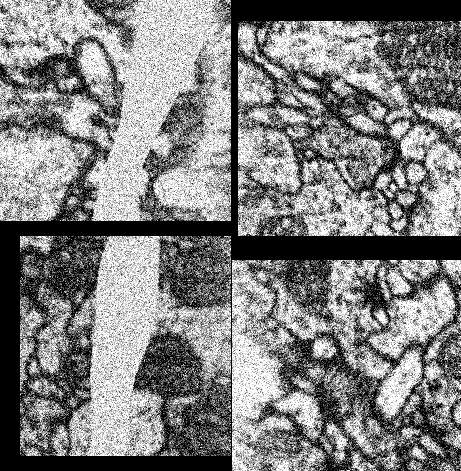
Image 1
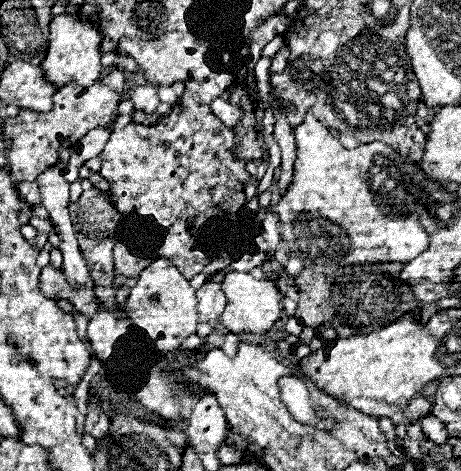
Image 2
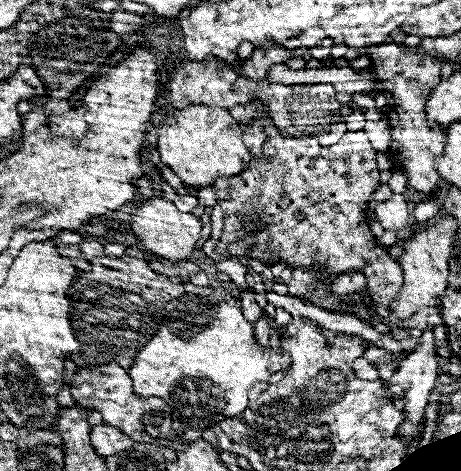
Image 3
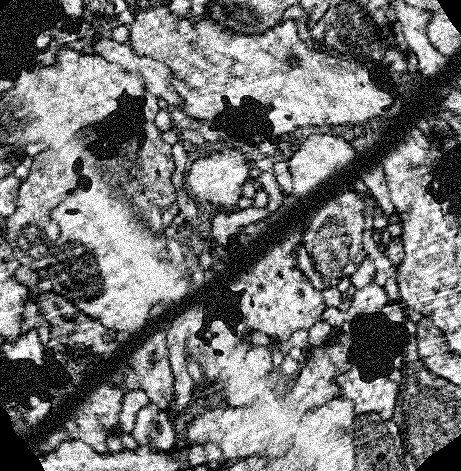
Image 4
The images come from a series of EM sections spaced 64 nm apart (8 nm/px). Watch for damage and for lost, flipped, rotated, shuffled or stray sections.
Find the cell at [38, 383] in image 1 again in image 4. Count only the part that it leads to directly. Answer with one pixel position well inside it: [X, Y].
[1, 194]

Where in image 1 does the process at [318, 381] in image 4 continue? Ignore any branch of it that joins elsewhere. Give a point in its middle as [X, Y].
[442, 220]

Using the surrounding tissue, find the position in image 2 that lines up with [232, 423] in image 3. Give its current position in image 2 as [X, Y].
[395, 145]

